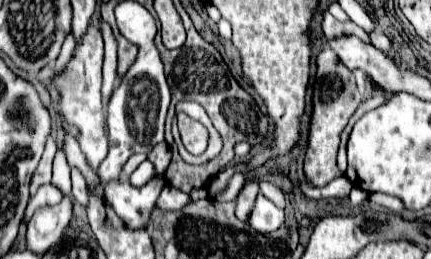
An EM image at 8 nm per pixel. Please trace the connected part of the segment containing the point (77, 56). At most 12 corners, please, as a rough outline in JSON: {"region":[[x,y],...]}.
{"region":[[104,41],[76,45],[54,87],[62,119],[78,129],[88,165],[108,153],[102,107]]}

